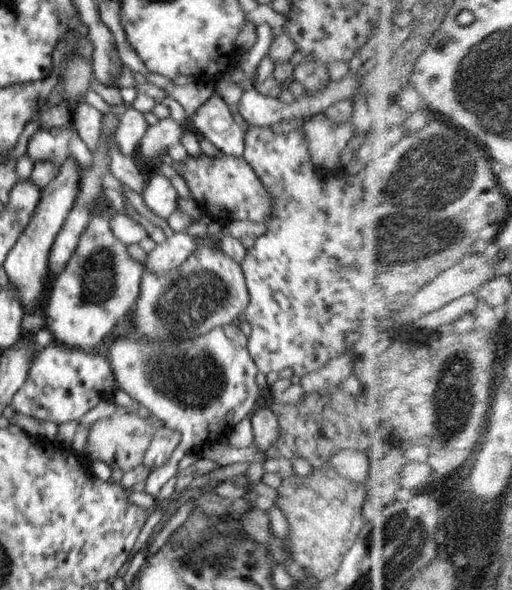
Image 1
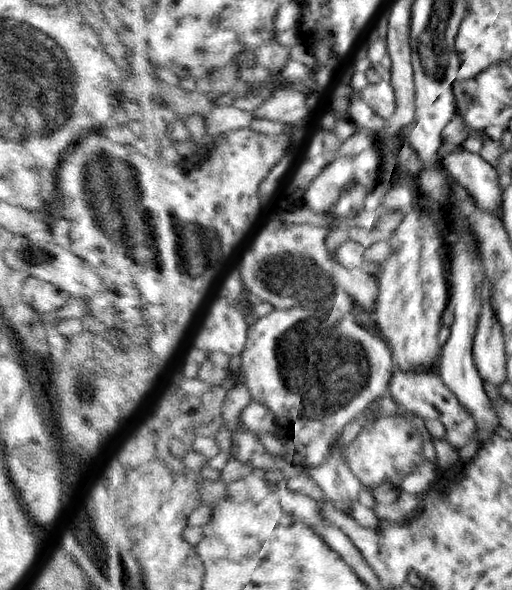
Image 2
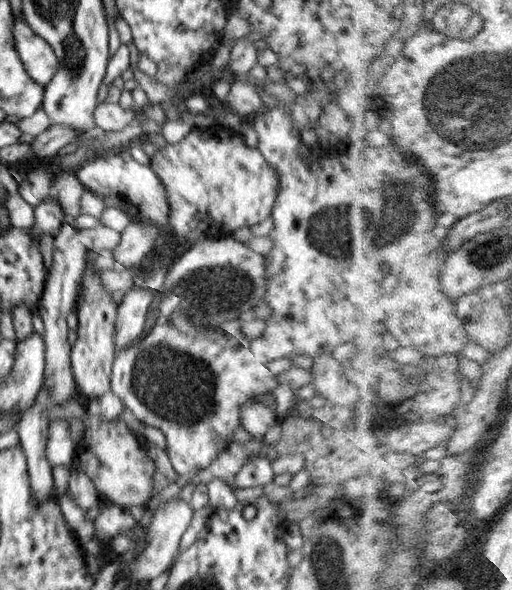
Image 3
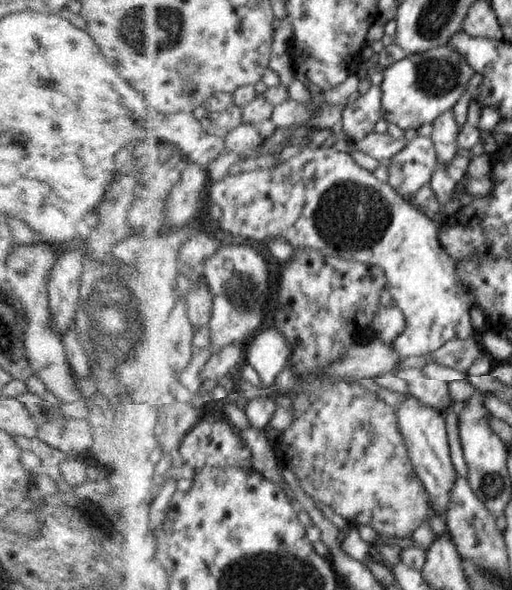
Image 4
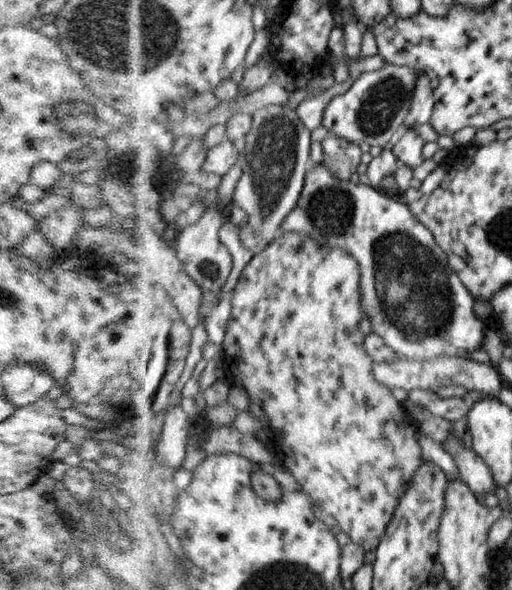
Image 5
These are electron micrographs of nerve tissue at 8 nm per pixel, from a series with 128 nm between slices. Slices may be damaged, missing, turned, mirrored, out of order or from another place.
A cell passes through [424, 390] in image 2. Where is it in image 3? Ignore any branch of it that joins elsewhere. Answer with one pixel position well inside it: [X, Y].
[60, 448]

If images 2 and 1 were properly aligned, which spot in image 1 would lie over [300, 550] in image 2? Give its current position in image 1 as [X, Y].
[176, 538]

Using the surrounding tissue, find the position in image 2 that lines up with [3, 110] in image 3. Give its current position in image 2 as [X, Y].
[494, 115]

